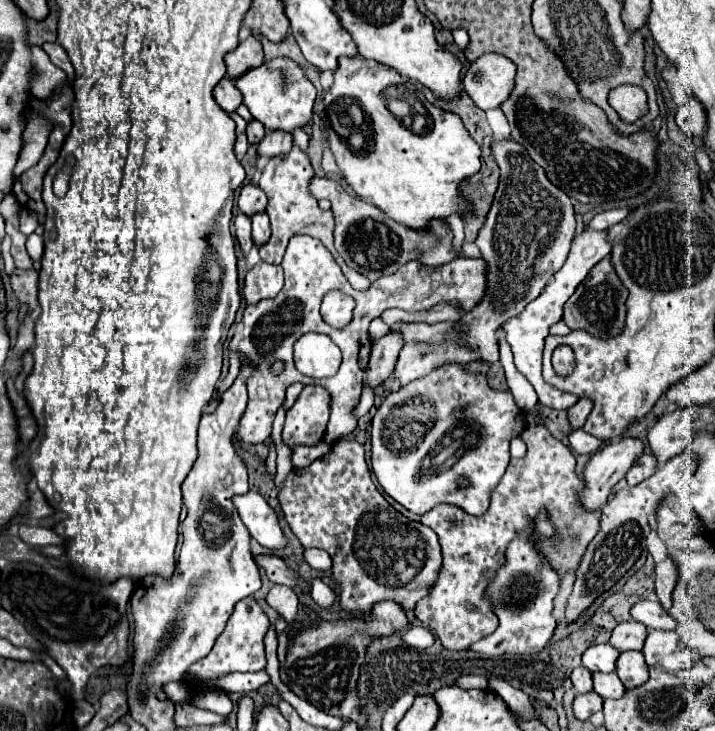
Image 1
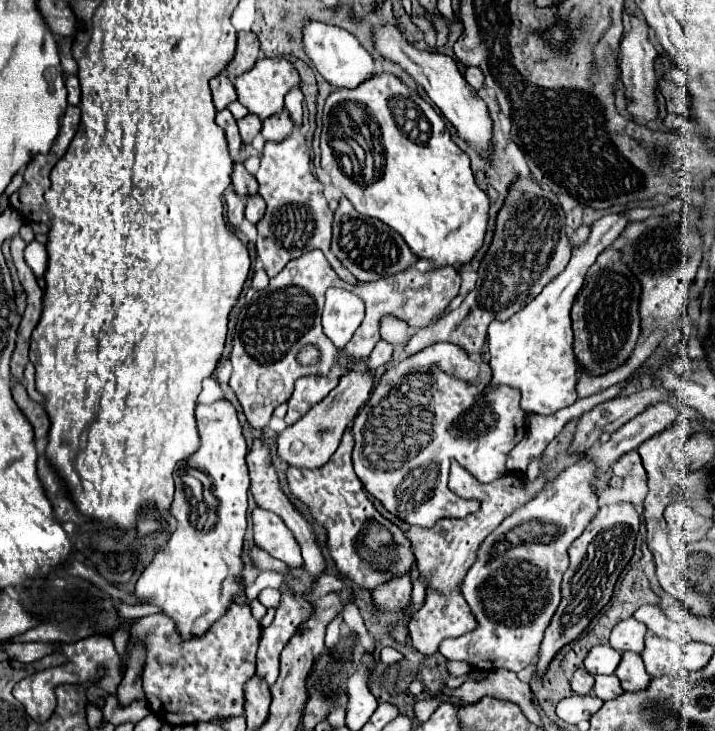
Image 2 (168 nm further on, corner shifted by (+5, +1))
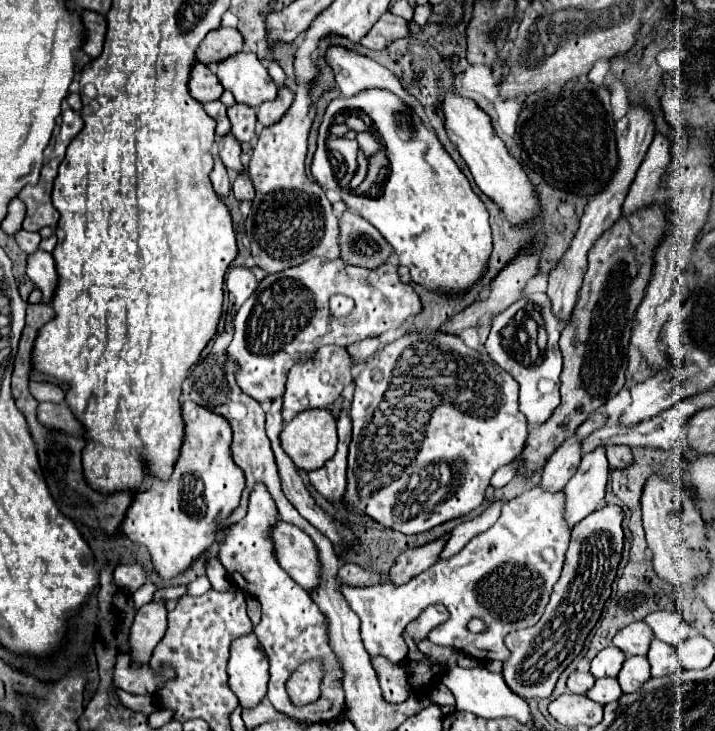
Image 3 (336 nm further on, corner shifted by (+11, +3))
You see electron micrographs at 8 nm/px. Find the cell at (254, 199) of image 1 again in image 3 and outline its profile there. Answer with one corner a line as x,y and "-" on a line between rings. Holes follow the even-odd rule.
231,134
225,136
225,140
219,140
219,158
225,164
225,168
235,174
245,172
245,166
241,164
239,156
241,156
241,146

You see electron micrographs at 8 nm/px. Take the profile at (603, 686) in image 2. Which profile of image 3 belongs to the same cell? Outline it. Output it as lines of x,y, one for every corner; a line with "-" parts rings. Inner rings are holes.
599,678
595,682
595,686
587,692
587,696
595,702
599,702
601,706
613,702
613,700
619,700
621,698
621,688
619,688
619,682
617,678

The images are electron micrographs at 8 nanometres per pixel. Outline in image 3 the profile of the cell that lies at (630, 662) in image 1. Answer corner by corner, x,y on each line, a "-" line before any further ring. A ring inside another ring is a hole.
629,656
623,662
623,668
621,668
617,680
619,680
621,690
625,694
637,692
637,688
641,688
649,680
649,662
647,662
647,656

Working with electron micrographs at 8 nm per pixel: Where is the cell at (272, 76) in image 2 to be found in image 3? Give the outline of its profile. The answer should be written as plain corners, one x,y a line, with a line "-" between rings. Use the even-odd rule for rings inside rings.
237,52
217,66
217,78
239,104
257,108
267,100
275,100
277,86
261,60
249,52

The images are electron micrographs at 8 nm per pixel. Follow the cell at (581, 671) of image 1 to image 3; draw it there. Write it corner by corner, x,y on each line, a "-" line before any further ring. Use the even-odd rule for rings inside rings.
571,672
569,678
567,678
567,688
573,694
587,694
587,690
593,688
593,684
595,684
595,678
589,672
585,672
585,674

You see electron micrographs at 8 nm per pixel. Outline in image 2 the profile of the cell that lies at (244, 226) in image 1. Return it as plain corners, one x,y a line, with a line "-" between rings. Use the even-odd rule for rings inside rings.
229,186
225,190
225,204
227,204
227,218
229,218
229,224
231,226
239,226
243,222
243,210
245,210
245,200
239,198
239,194
233,192
233,188

